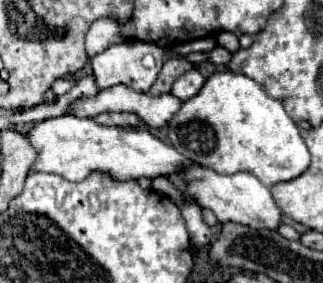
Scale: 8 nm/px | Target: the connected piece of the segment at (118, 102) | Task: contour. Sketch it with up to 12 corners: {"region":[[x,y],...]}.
{"region":[[125,84],[69,104],[69,114],[133,112],[165,126],[181,108],[173,94],[151,96]]}

